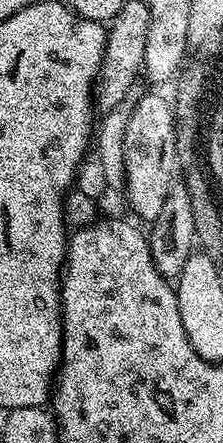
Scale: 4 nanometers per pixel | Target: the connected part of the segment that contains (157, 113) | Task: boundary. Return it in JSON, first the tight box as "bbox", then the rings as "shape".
{"bbox":[125,92,173,224],"shape":[[[145,92],[145,95],[132,103],[130,119],[127,120],[125,149],[125,193],[127,206],[134,210],[140,221],[151,224],[163,212],[163,203],[167,201],[165,189],[168,185],[169,170],[172,170],[173,131],[171,112],[161,97]]]}

